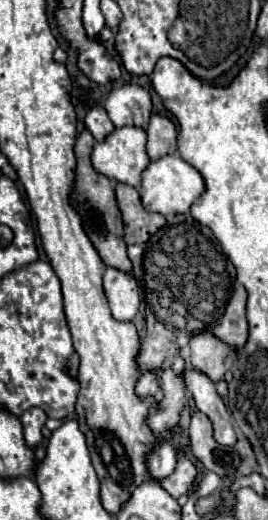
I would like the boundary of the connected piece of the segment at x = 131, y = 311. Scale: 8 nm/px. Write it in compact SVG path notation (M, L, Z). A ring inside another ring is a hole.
M107 267L103 275L103 289L117 321L133 321L139 311L139 287L131 275L125 275L119 269Z

